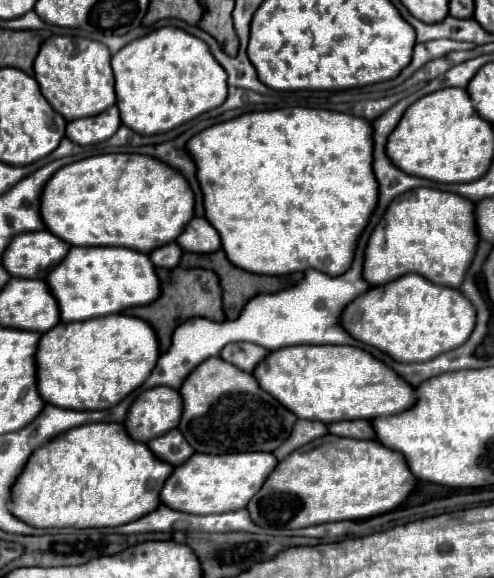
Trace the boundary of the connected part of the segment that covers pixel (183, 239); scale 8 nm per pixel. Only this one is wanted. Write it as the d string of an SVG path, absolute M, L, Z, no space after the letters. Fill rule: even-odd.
M192 218L186 226L186 230L176 238L182 250L186 252L216 252L222 246L218 230L206 220L206 218Z

